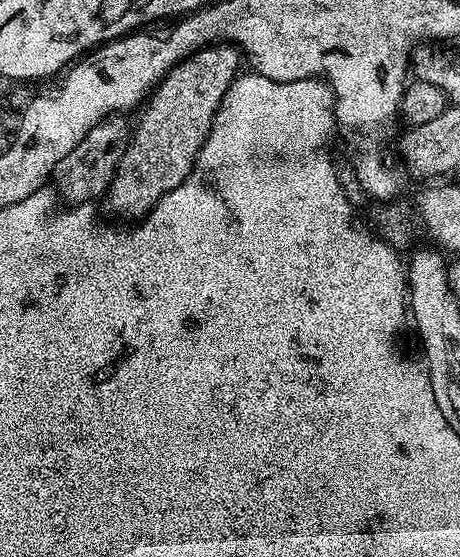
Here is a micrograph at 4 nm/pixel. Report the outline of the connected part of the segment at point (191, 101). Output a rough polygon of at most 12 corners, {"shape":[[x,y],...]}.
{"shape":[[202,47],[153,88],[109,185],[140,220],[183,185],[242,52]]}

